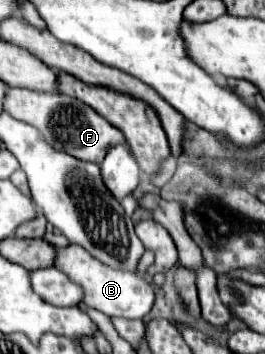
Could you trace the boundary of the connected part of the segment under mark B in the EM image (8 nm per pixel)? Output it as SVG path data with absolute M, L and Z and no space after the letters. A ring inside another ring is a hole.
M69 244L65 248L55 246L55 262L53 266L67 274L71 282L77 282L83 288L83 302L107 316L123 316L123 318L143 318L149 314L155 292L149 282L145 282L139 274L129 274L123 270L109 270L103 262L97 262L85 248L79 244Z

